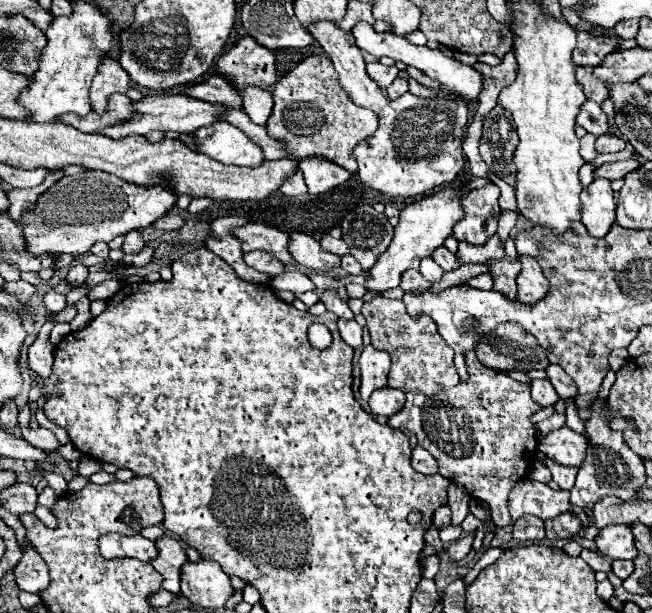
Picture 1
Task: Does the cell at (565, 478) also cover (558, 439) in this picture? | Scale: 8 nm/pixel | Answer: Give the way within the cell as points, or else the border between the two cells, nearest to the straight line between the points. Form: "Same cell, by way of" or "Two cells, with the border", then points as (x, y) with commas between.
Two cells, with the border (537, 452), (544, 453), (544, 455), (547, 455), (550, 459), (553, 459), (553, 462), (559, 463), (560, 465), (567, 465), (579, 468)

